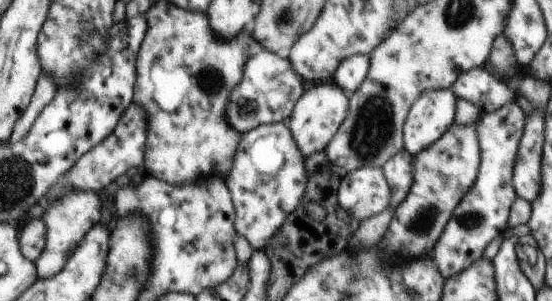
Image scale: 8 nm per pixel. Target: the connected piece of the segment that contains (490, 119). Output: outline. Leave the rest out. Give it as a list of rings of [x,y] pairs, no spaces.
[[[515,101],[500,107],[493,113],[482,114],[477,122],[477,137],[481,151],[481,165],[475,183],[453,210],[451,219],[431,253],[433,263],[443,276],[449,279],[463,273],[484,256],[487,245],[507,229],[511,206],[517,195],[513,187],[513,166],[519,149],[519,141],[525,129],[525,113]]]

